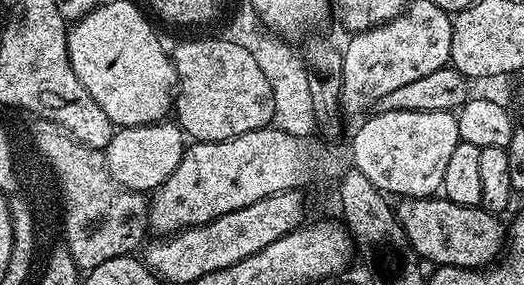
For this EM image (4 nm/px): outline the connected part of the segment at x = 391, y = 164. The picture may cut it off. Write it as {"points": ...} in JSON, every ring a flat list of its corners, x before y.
{"points":[[380,110,368,117,352,138,351,165,385,195,396,194,397,199,439,195,450,155,460,143,455,113]]}

